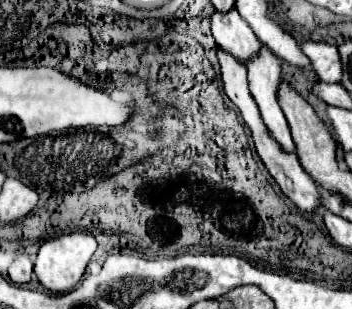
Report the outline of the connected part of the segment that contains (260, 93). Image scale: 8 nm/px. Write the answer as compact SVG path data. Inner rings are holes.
M261 48L259 56L247 64L247 72L249 72L249 90L255 96L265 126L269 128L273 138L283 146L283 150L287 152L295 150L289 124L279 108L277 98L277 90L281 84L279 58L275 58L275 54L269 48Z

